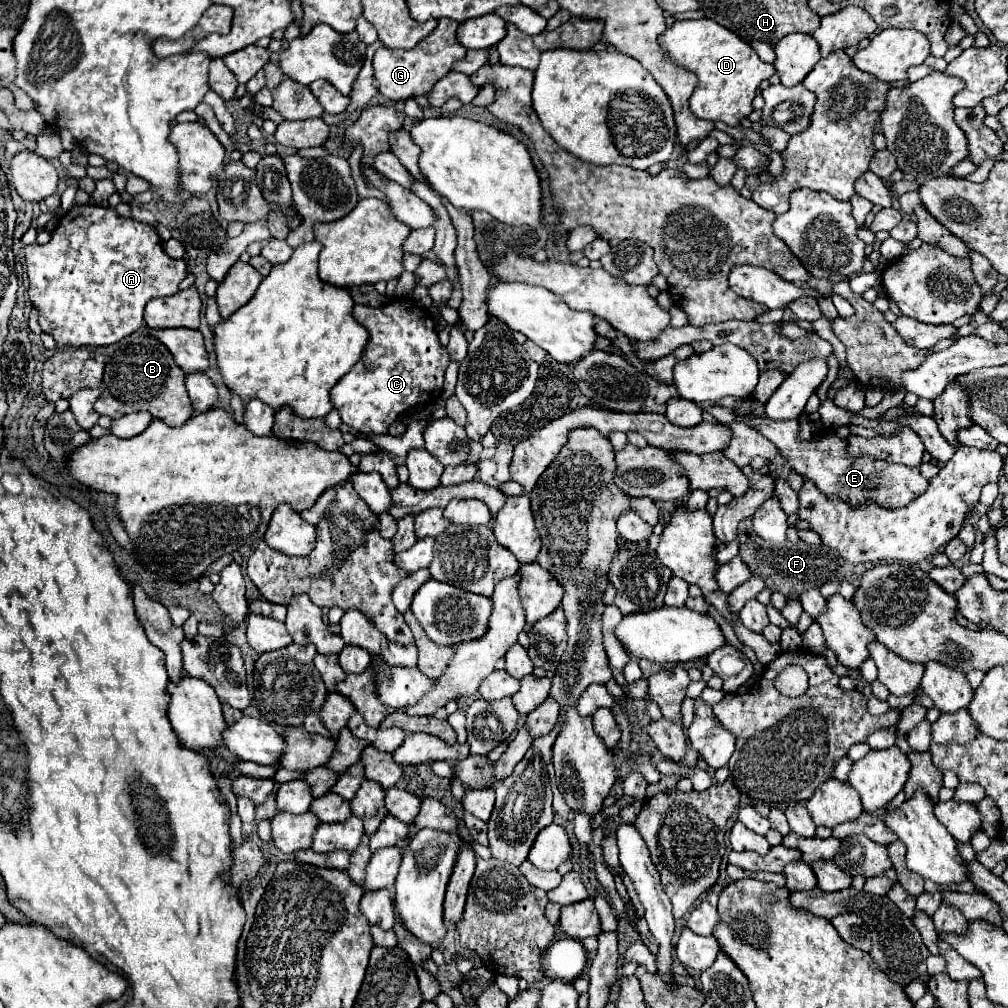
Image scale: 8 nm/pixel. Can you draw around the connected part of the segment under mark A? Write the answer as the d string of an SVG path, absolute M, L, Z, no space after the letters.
M86 204L86 206L74 206L72 210L68 210L60 220L58 220L58 226L56 230L52 232L52 238L48 244L40 246L40 244L32 244L32 246L26 246L24 248L24 258L26 258L26 272L28 272L28 298L30 302L40 310L40 328L42 332L50 334L54 340L56 340L56 346L58 348L64 348L64 346L110 346L110 344L116 344L120 342L122 338L130 336L132 332L136 332L142 324L144 324L144 306L148 300L152 298L160 298L160 296L172 296L178 292L178 284L186 278L186 262L184 260L174 260L170 258L164 248L162 248L162 240L160 240L160 234L154 226L150 224L142 224L134 218L122 218L116 214L114 208L104 208L104 206L92 206L92 204Z

